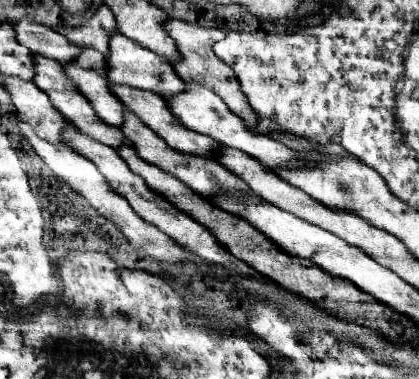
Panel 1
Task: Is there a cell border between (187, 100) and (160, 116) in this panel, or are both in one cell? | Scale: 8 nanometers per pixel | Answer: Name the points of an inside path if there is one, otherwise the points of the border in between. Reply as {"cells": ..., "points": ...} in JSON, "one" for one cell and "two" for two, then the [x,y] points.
{"cells":"two","points":[[162,96],[171,114],[185,128],[205,136],[210,136],[216,142]]}

